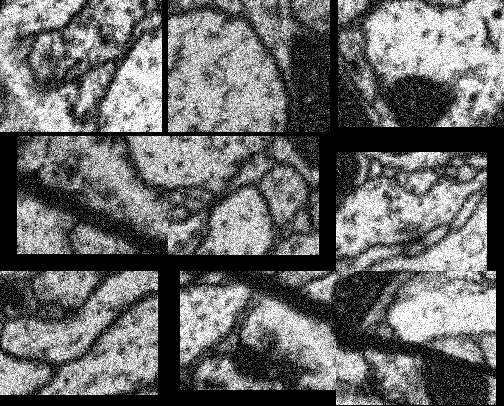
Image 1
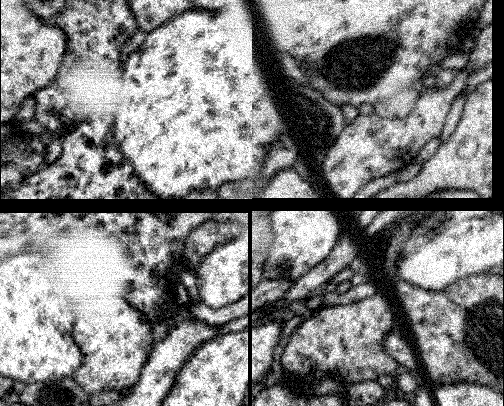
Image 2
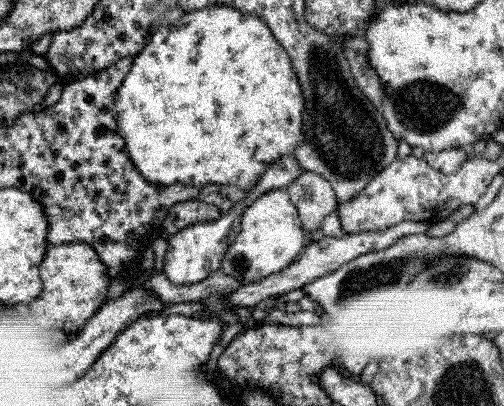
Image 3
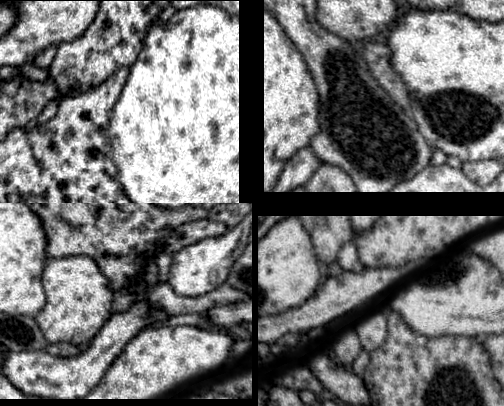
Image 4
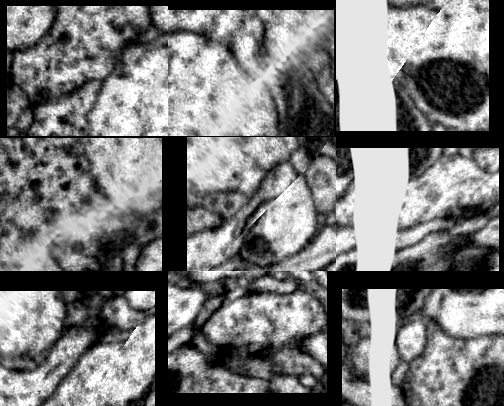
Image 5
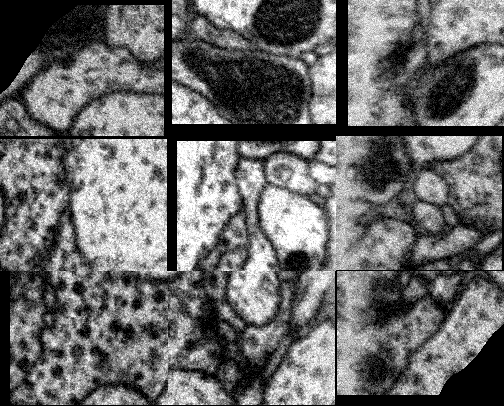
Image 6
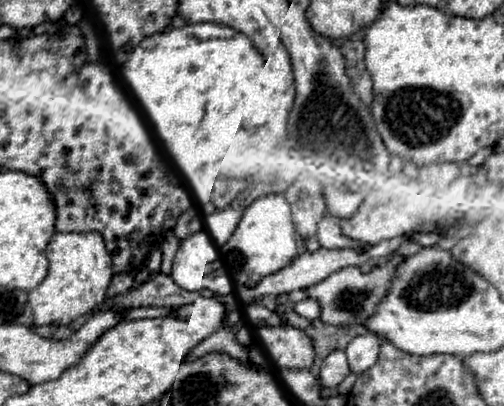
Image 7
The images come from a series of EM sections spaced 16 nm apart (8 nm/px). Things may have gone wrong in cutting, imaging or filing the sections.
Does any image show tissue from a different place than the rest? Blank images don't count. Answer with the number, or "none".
none

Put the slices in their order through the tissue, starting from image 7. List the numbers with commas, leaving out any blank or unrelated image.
7, 6, 5, 4, 3, 2, 1

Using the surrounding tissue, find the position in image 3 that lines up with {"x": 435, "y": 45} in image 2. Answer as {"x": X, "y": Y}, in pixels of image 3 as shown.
{"x": 492, "y": 116}

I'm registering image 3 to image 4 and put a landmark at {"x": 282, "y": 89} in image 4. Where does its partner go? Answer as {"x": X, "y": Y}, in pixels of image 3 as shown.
{"x": 268, "y": 93}

